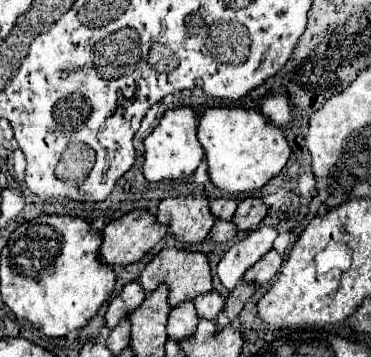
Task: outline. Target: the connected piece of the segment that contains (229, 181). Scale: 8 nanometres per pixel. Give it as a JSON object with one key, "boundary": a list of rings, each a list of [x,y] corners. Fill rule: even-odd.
{"boundary":[[[210,107],[200,117],[198,141],[208,159],[210,181],[226,193],[250,193],[264,187],[282,171],[292,155],[284,131],[262,115],[258,109],[244,107]]]}

